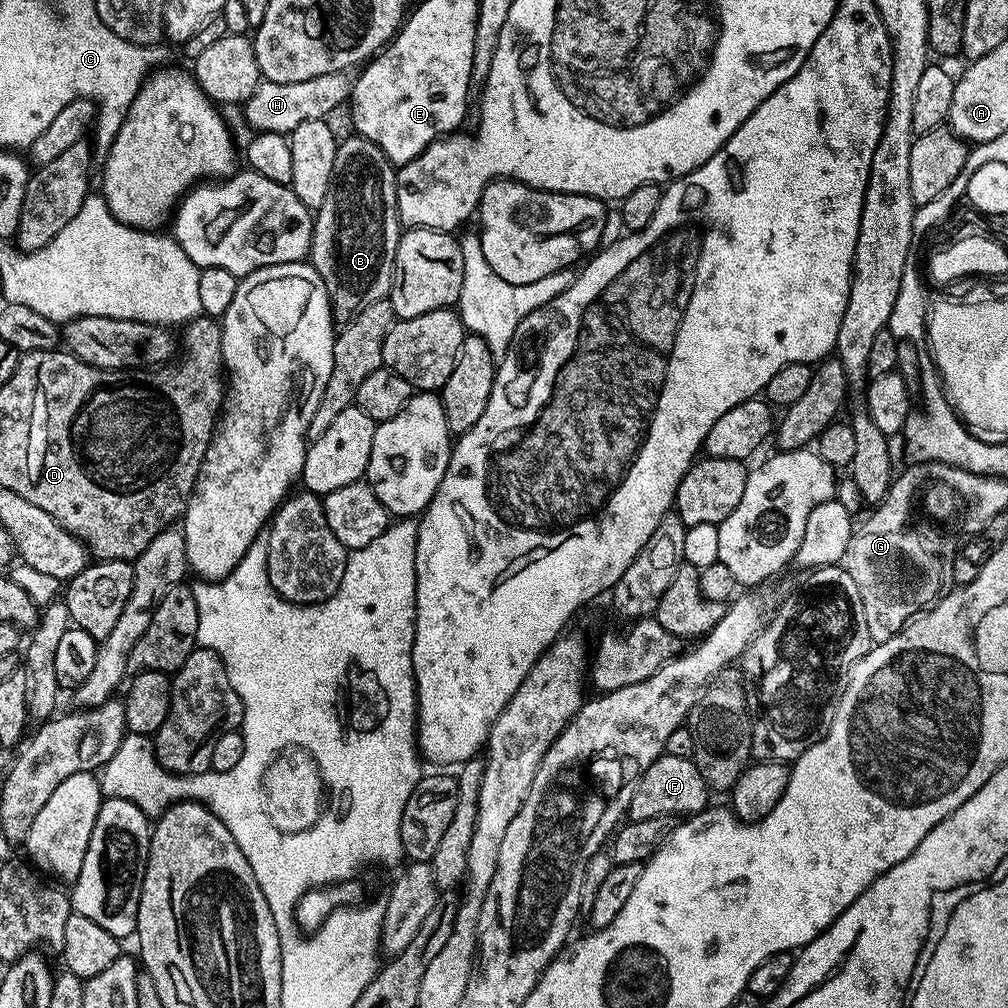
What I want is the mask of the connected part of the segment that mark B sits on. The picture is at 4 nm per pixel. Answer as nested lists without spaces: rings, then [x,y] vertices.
[[[351,134],[336,145],[336,161],[332,185],[326,202],[315,213],[312,225],[310,263],[328,291],[332,303],[332,319],[336,322],[353,320],[370,302],[389,299],[392,291],[392,271],[396,268],[396,251],[402,235],[402,225],[396,205],[397,169],[374,142]]]

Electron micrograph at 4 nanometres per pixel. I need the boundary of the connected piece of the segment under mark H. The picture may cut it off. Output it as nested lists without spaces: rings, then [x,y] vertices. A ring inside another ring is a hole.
[[[348,72],[322,74],[322,78],[306,78],[306,82],[270,82],[261,79],[252,97],[243,104],[249,126],[256,132],[291,134],[302,122],[331,117],[331,112],[352,95],[354,80]]]

